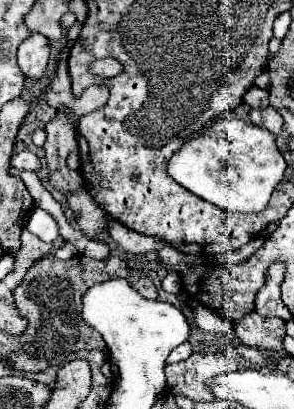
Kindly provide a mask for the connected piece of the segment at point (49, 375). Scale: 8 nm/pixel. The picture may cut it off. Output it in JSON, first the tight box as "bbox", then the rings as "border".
{"bbox":[25,366,57,388],"border":[[[51,366],[47,370],[41,370],[41,372],[31,372],[31,374],[25,374],[27,378],[35,380],[35,382],[43,382],[47,384],[49,388],[55,388],[55,372],[57,372],[57,366]]]}

